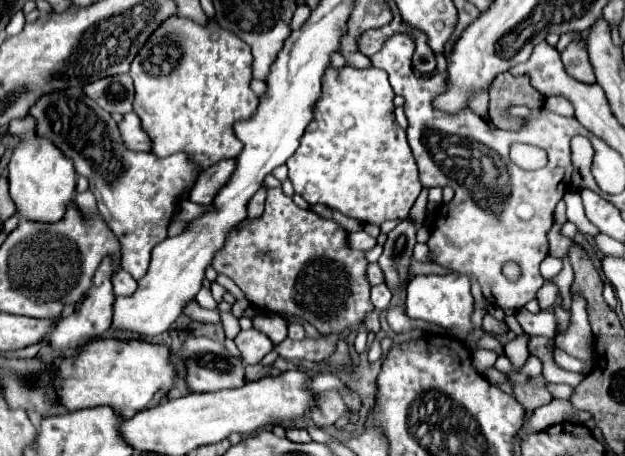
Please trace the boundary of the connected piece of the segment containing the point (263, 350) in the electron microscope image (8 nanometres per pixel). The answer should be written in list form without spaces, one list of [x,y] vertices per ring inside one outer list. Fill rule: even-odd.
[[[254,328],[242,330],[234,338],[234,342],[236,342],[236,346],[238,346],[238,350],[240,350],[246,364],[258,364],[274,348],[272,340],[266,334],[254,330]]]

